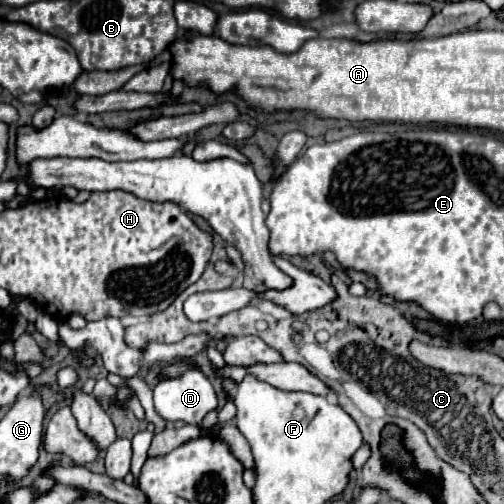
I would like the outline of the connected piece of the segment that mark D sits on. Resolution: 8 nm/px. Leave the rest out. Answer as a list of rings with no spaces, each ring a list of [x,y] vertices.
[[[192,369],[180,379],[160,381],[154,387],[154,407],[166,421],[200,425],[204,415],[218,407],[218,397],[210,379]]]

